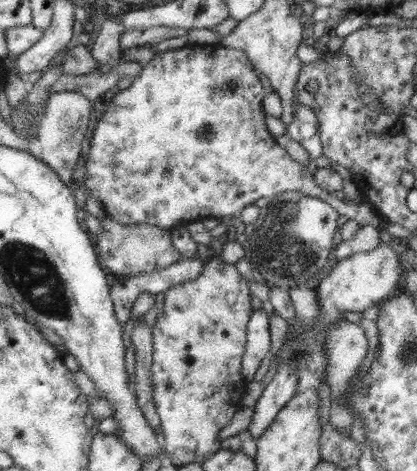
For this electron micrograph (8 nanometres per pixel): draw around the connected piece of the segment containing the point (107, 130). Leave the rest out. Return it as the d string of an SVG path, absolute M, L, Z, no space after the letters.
M186 44L180 49L164 51L154 56L143 67L140 75L135 77L132 85L128 89L115 90L108 95L109 106L104 108L104 115L98 121L93 131L90 151L88 151L88 160L86 161L86 173L84 185L88 189L88 195L94 195L106 211L106 215L122 222L124 225L134 225L135 223L146 223L166 230L185 225L188 222L203 221L207 218L232 218L234 221L237 215L250 204L254 204L260 197L270 198L283 192L299 190L300 193L310 197L317 197L326 203L329 203L340 215L348 217L360 225L373 225L383 230L391 221L382 217L369 202L356 204L345 199L340 200L333 195L333 191L322 189L314 179L313 174L307 166L294 161L286 154L286 151L275 141L264 123L264 110L262 100L268 95L262 87L260 77L256 75L255 68L246 56L246 53L240 49L230 49L221 47L218 44Z

